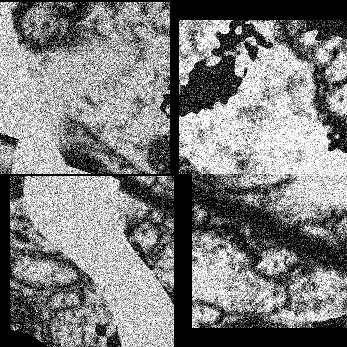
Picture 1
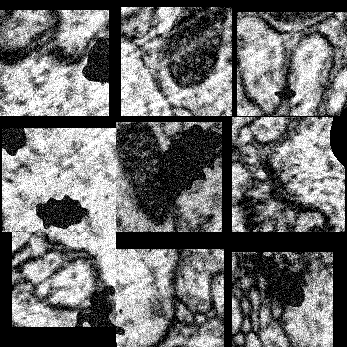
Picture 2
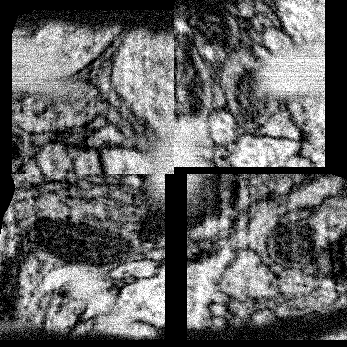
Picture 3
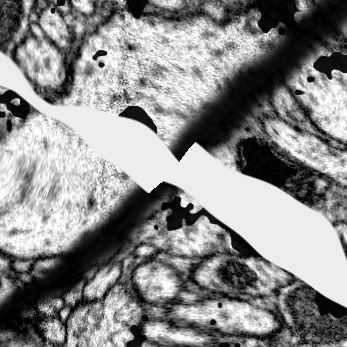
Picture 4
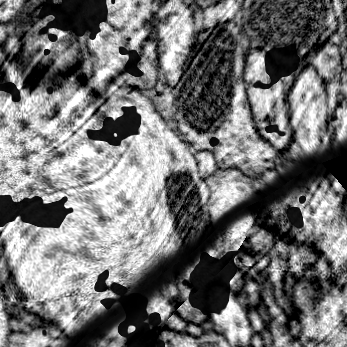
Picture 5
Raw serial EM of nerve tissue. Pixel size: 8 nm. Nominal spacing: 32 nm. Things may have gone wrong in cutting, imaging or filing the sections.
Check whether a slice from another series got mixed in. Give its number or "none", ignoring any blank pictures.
3

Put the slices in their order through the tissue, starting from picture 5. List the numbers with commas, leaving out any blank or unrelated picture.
5, 2, 1, 4

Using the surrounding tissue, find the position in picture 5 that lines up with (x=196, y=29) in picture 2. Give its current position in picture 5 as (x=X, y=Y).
(x=208, y=73)

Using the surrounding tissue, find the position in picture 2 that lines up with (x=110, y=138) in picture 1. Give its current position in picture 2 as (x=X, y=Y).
(x=148, y=85)

